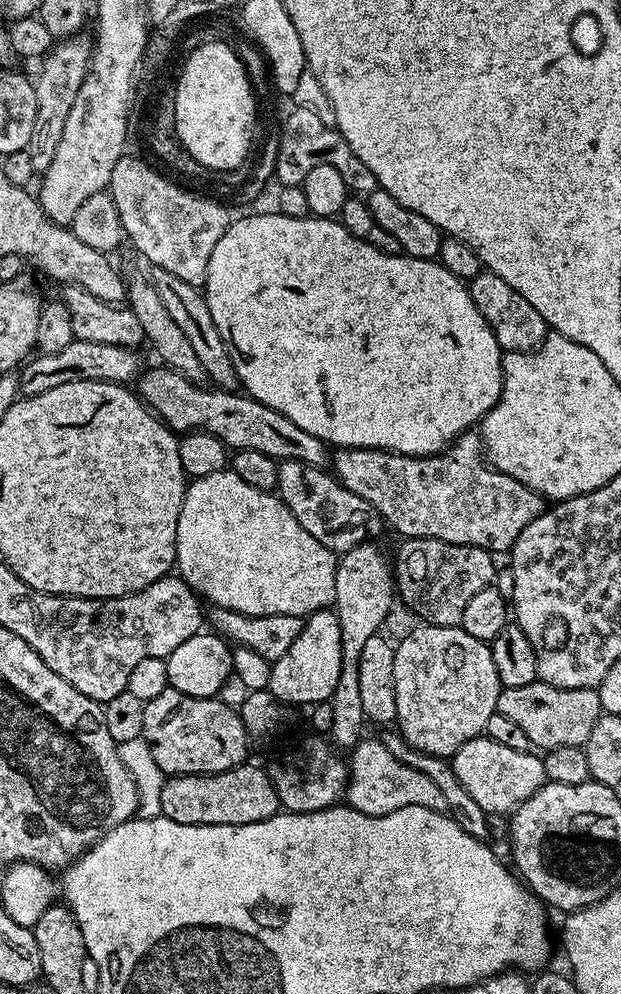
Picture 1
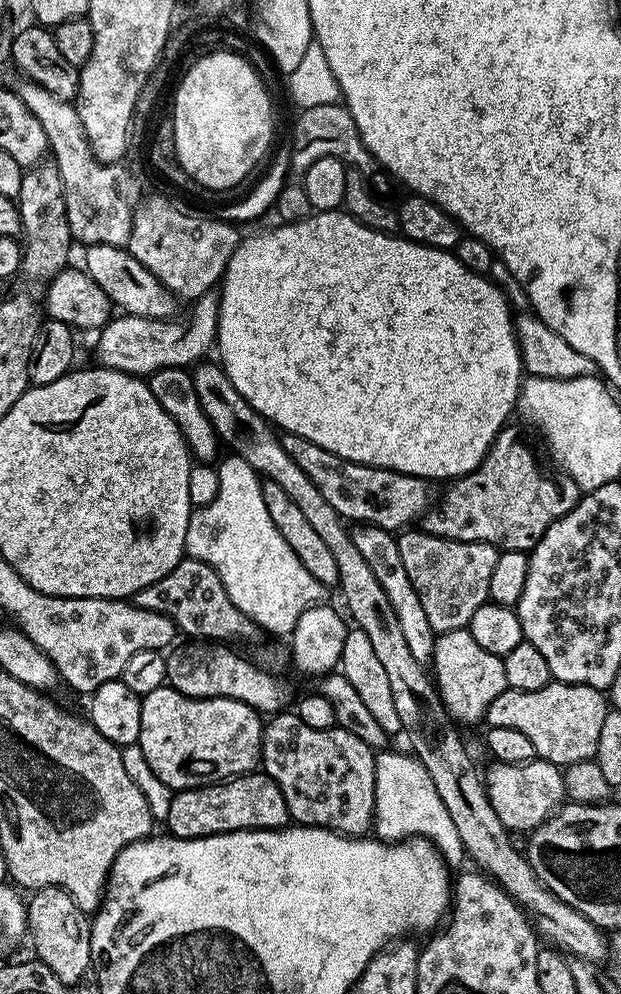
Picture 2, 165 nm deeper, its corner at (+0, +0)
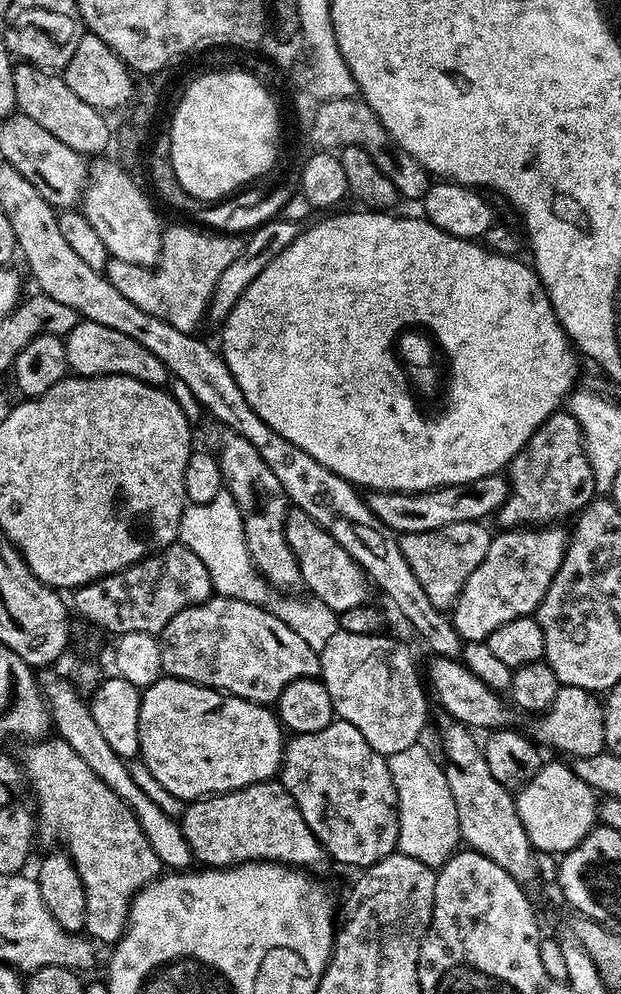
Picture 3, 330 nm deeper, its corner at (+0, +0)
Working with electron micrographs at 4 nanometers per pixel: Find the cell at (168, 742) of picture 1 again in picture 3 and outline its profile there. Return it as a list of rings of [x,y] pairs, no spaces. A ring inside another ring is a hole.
[[[164,676],[143,689],[138,714],[138,738],[139,759],[170,794],[183,802],[199,800],[202,796],[216,796],[219,792],[233,792],[273,779],[279,773],[286,743],[282,725],[271,707],[229,696],[214,688],[204,688],[188,680],[176,680],[172,676]]]

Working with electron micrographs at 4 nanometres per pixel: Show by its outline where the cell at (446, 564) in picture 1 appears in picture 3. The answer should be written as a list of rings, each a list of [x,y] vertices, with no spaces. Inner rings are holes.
[[[454,522],[454,526],[442,526],[438,530],[426,530],[418,534],[399,533],[401,552],[410,569],[418,578],[419,585],[426,590],[426,595],[439,610],[451,609],[458,594],[462,594],[462,586],[466,586],[466,578],[482,566],[482,558],[486,558],[486,550],[490,550],[493,533],[488,532],[487,523]]]

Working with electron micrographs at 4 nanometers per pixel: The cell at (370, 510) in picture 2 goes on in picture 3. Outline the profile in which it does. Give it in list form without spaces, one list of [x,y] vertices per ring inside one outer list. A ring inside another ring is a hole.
[[[486,474],[461,484],[447,484],[425,492],[374,492],[366,496],[368,508],[393,533],[418,534],[426,530],[438,530],[442,526],[454,526],[454,522],[481,522],[495,517],[496,511],[506,502],[508,482],[503,475]]]

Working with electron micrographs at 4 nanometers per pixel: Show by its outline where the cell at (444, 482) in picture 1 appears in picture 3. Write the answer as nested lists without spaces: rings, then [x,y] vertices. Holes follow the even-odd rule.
[[[557,410],[554,414],[550,414],[550,418],[546,418],[546,422],[542,422],[542,426],[538,426],[538,430],[534,430],[530,442],[526,442],[526,446],[522,450],[518,450],[518,454],[513,458],[511,464],[508,465],[506,469],[506,479],[508,482],[508,497],[503,506],[496,511],[494,517],[495,523],[500,523],[499,527],[504,530],[510,528],[530,528],[533,526],[552,526],[557,522],[564,522],[560,520],[566,519],[567,516],[569,516],[569,518],[575,517],[577,514],[583,512],[584,509],[592,503],[598,492],[596,483],[594,482],[594,470],[590,466],[590,458],[586,454],[584,432],[578,426],[576,419],[572,417],[567,410]]]

